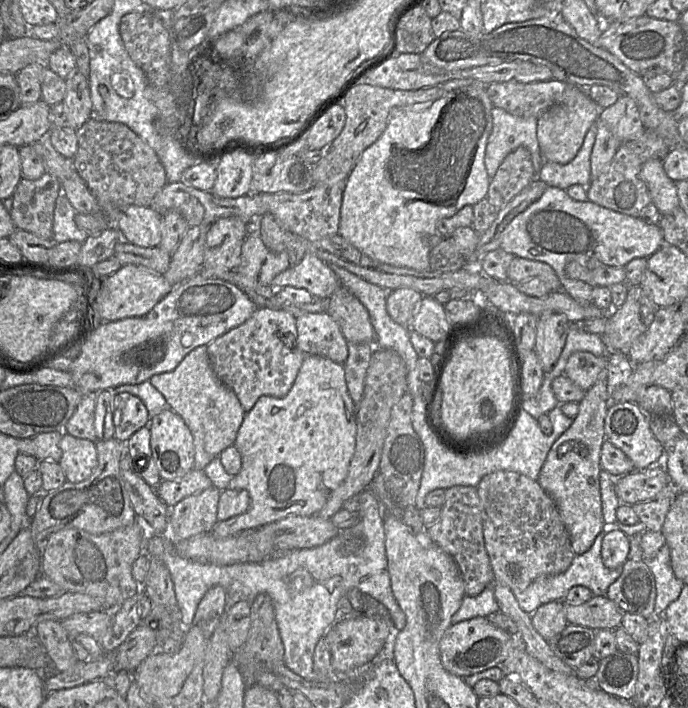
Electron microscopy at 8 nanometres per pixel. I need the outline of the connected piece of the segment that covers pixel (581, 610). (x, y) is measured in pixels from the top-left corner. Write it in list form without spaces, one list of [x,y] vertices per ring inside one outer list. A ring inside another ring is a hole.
[[[593,596],[586,602],[572,604],[564,601],[568,624],[584,626],[593,630],[614,630],[620,626],[623,614],[615,602],[606,596]]]

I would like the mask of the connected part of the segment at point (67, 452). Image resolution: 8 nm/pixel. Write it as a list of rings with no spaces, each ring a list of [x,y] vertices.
[[[63,433],[60,441],[62,457],[58,462],[70,483],[88,479],[98,465],[96,443]]]

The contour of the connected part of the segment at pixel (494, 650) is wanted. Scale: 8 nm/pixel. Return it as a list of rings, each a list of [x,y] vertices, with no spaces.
[[[475,617],[451,625],[439,644],[444,669],[464,678],[500,665],[508,656],[516,638],[491,624],[487,617]]]

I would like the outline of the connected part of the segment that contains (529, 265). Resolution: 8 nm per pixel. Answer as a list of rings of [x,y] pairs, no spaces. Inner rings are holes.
[[[515,256],[508,268],[507,276],[507,281],[512,284],[520,284],[529,278],[539,277],[551,286],[551,291],[561,290],[561,283],[556,272],[544,262]]]

